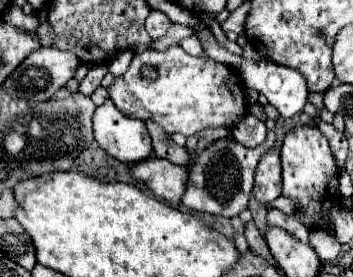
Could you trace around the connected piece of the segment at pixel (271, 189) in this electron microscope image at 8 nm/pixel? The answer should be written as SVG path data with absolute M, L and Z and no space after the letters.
M270 149L258 163L256 169L256 183L254 183L254 197L260 205L270 207L282 195L282 165L280 153Z

